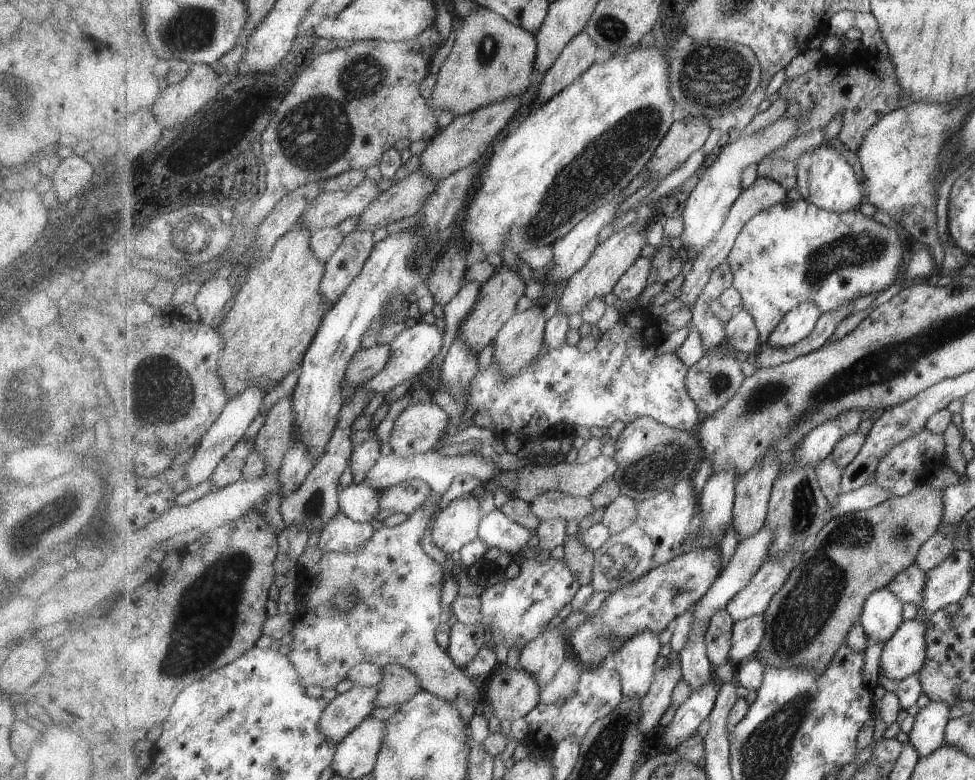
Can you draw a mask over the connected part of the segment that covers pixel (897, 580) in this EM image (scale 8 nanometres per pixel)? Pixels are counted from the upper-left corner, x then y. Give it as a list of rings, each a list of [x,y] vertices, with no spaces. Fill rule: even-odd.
[[[915,563],[913,566],[907,568],[907,570],[899,573],[891,581],[889,587],[896,595],[899,595],[899,598],[904,603],[907,602],[909,604],[915,604],[916,606],[922,606],[923,590],[926,580],[927,572]]]

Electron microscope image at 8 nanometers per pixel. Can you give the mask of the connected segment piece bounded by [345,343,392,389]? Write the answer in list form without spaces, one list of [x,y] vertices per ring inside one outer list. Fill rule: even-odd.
[[[377,345],[371,348],[361,349],[355,354],[347,370],[345,378],[349,388],[365,386],[379,371],[387,366],[392,354],[392,346]]]

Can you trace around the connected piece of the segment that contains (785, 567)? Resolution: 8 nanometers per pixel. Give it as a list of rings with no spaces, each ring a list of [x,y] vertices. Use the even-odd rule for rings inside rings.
[[[795,552],[785,554],[781,560],[768,560],[746,586],[727,604],[726,609],[735,622],[765,614],[775,594],[785,586],[801,557]]]

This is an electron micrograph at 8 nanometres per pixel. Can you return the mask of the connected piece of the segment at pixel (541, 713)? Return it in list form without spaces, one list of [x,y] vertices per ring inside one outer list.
[[[600,666],[586,668],[582,672],[579,688],[571,698],[555,702],[555,704],[539,703],[524,717],[529,730],[522,742],[528,747],[531,755],[535,751],[550,754],[567,738],[575,737],[577,742],[582,743],[590,733],[591,726],[601,718],[614,713],[622,704],[623,697],[622,675],[617,672],[617,669],[603,670]]]

